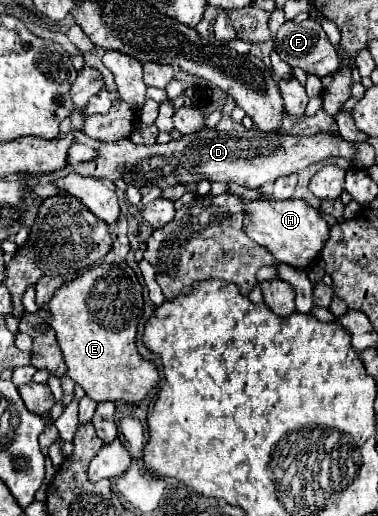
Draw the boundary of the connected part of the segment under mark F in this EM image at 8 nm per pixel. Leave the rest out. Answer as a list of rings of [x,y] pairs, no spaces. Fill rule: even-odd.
[[[312,18],[304,22],[284,22],[274,38],[274,48],[286,64],[300,66],[304,72],[318,76],[334,74],[340,66],[340,58],[326,32]]]

